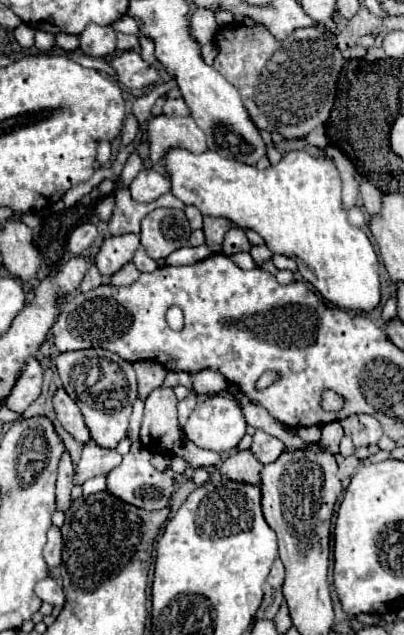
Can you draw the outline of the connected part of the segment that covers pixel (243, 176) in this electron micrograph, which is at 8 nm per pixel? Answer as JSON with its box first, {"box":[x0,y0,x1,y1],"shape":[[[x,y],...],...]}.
{"box":[149,148,381,312],"shape":[[[171,148],[163,154],[159,162],[149,164],[149,168],[161,174],[169,174],[171,194],[175,194],[185,204],[197,206],[203,216],[225,216],[233,224],[241,228],[251,228],[261,234],[273,254],[291,256],[297,262],[301,276],[311,282],[327,302],[351,312],[371,312],[379,306],[381,288],[377,254],[367,234],[347,222],[347,210],[341,204],[341,178],[329,158],[313,158],[305,150],[293,150],[283,156],[277,166],[257,170],[255,166],[221,158],[213,150],[193,154],[185,148]]]}

